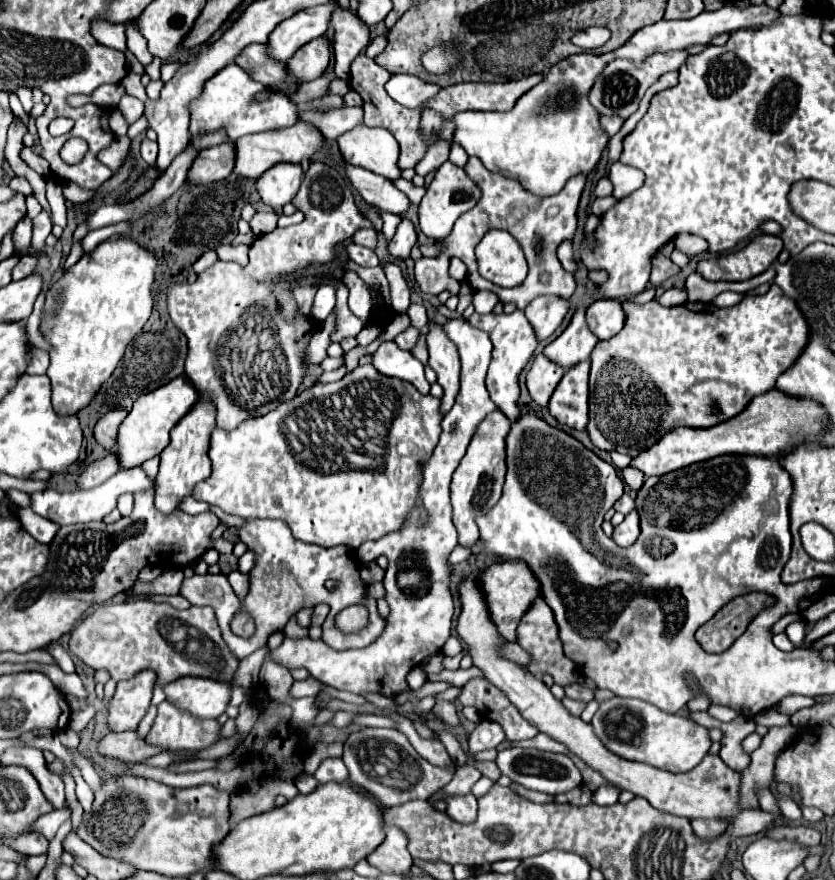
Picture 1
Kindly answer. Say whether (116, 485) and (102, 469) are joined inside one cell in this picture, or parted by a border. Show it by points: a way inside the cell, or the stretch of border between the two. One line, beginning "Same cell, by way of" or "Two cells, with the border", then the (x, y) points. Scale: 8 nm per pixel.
Two cells, with the border (78, 489), (88, 490), (96, 488), (122, 469)

